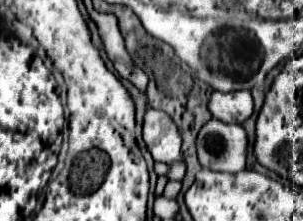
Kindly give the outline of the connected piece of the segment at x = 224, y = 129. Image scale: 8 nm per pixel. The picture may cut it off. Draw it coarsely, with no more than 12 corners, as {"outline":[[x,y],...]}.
{"outline":[[211,119],[197,135],[203,167],[239,173],[243,125]]}

